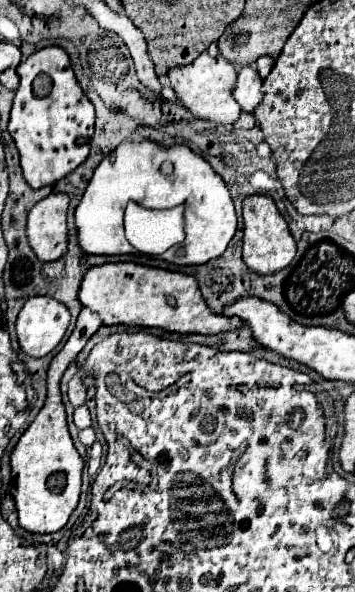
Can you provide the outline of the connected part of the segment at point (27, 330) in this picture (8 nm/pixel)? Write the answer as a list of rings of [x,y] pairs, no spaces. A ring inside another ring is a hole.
[[[46,295],[30,297],[16,319],[18,343],[26,355],[44,357],[62,341],[68,323],[66,305]]]

